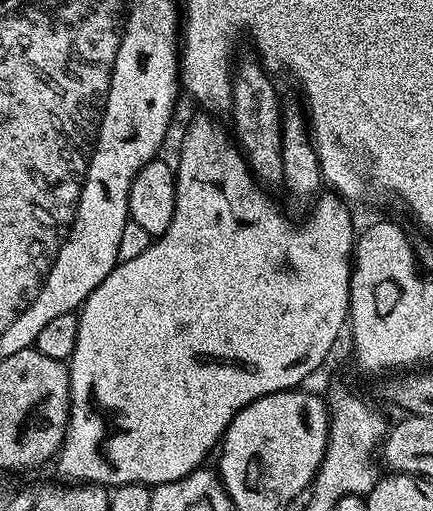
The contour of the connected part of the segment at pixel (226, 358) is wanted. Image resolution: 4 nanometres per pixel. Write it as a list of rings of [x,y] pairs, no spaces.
[[[200,113],[200,114],[204,114],[204,115],[200,115],[200,116],[198,116],[198,117],[197,117],[197,119],[196,119],[196,120],[194,120],[194,121],[193,121],[193,123],[192,123],[192,124],[190,124],[190,125],[189,125],[189,127],[188,127],[188,128],[186,128],[186,129],[185,129],[185,131],[184,131],[184,140],[182,140],[182,141],[181,141],[181,143],[180,143],[180,160],[178,160],[178,161],[177,161],[177,160],[175,160],[175,163],[174,163],[174,170],[175,170],[175,173],[176,173],[176,200],[175,200],[175,201],[174,201],[174,217],[173,217],[173,218],[172,218],[172,220],[171,220],[171,221],[170,221],[170,229],[166,229],[166,233],[162,233],[162,234],[161,234],[161,235],[159,235],[159,237],[156,237],[156,238],[153,238],[153,239],[152,239],[152,240],[151,240],[151,242],[149,242],[149,244],[148,244],[148,248],[147,248],[147,249],[145,249],[145,250],[144,250],[144,251],[143,251],[143,252],[142,252],[142,253],[138,253],[138,257],[130,257],[130,261],[126,261],[126,262],[125,262],[125,263],[121,263],[121,262],[117,262],[117,264],[116,264],[116,268],[115,268],[115,269],[113,269],[113,270],[112,270],[112,272],[111,272],[111,273],[110,273],[110,274],[109,274],[109,275],[107,275],[107,276],[106,276],[106,278],[104,278],[104,280],[102,280],[102,281],[101,281],[101,282],[100,282],[100,284],[98,284],[98,286],[96,286],[96,288],[95,288],[95,289],[94,289],[94,290],[92,290],[92,292],[91,292],[91,293],[90,293],[90,294],[88,294],[88,297],[87,297],[87,299],[85,299],[85,300],[84,300],[84,302],[83,302],[83,304],[82,304],[82,306],[81,306],[81,307],[80,307],[80,308],[79,308],[79,311],[78,311],[78,322],[77,322],[77,325],[76,325],[76,344],[75,344],[75,345],[74,345],[74,349],[73,349],[73,350],[72,350],[72,357],[71,357],[71,360],[70,360],[70,366],[69,366],[69,367],[68,367],[68,376],[69,376],[69,377],[70,377],[70,401],[71,401],[71,402],[72,402],[72,404],[71,404],[71,405],[69,405],[69,406],[68,406],[68,431],[67,431],[67,432],[66,432],[66,433],[65,433],[65,435],[64,435],[64,444],[62,444],[62,446],[61,446],[61,447],[60,447],[60,453],[59,453],[59,455],[57,455],[57,456],[56,456],[56,458],[55,458],[55,460],[54,460],[54,468],[55,468],[55,467],[56,467],[56,471],[57,471],[57,473],[58,473],[58,474],[60,474],[60,475],[61,475],[61,477],[62,477],[62,478],[64,478],[64,479],[61,479],[61,480],[64,480],[64,481],[67,481],[67,482],[68,482],[68,483],[69,483],[69,484],[72,484],[72,485],[99,485],[99,486],[101,486],[101,487],[103,487],[103,488],[105,488],[105,489],[111,489],[111,488],[114,488],[114,487],[121,487],[121,486],[122,486],[122,485],[126,485],[126,484],[127,484],[127,483],[147,483],[147,484],[149,484],[149,485],[155,485],[155,484],[157,484],[157,483],[169,483],[169,482],[170,482],[170,481],[178,481],[178,480],[179,480],[179,479],[181,479],[181,478],[182,478],[182,477],[186,477],[186,476],[187,476],[187,475],[189,475],[189,474],[190,474],[190,473],[191,473],[191,472],[192,472],[192,471],[195,471],[195,470],[197,470],[197,468],[199,468],[199,467],[200,467],[200,466],[201,466],[201,464],[203,464],[203,463],[200,463],[200,462],[202,462],[202,461],[203,461],[203,459],[204,459],[204,458],[206,458],[206,457],[207,457],[207,455],[208,455],[208,454],[210,454],[210,453],[211,453],[211,451],[212,451],[212,454],[213,454],[213,452],[215,452],[215,451],[216,451],[216,450],[217,450],[217,447],[218,447],[218,444],[219,444],[219,442],[220,442],[220,440],[221,440],[221,439],[223,439],[223,438],[224,438],[224,431],[225,431],[225,429],[227,429],[227,428],[228,428],[228,426],[229,426],[229,425],[230,425],[230,421],[234,421],[234,417],[235,417],[235,416],[236,416],[236,415],[237,415],[237,414],[238,414],[238,412],[239,412],[239,411],[240,411],[240,410],[241,410],[241,409],[242,409],[242,408],[244,408],[244,407],[245,407],[245,406],[246,406],[246,405],[250,405],[250,404],[251,404],[251,403],[252,403],[252,402],[253,402],[253,401],[254,401],[254,400],[256,400],[256,399],[261,399],[261,398],[262,398],[262,397],[266,397],[266,396],[267,396],[267,395],[273,395],[273,394],[274,394],[274,393],[278,393],[278,392],[279,392],[279,391],[290,391],[290,390],[293,390],[293,389],[296,389],[296,388],[299,388],[299,387],[300,387],[300,386],[301,386],[301,384],[303,384],[303,383],[300,383],[300,382],[302,382],[302,381],[303,381],[303,379],[304,379],[304,378],[306,378],[306,377],[307,377],[307,375],[312,375],[312,374],[314,374],[314,373],[315,373],[315,371],[316,371],[316,370],[318,370],[318,369],[320,369],[320,370],[321,370],[321,368],[323,368],[323,367],[324,367],[324,366],[325,366],[325,364],[324,364],[324,363],[325,363],[325,361],[326,361],[326,355],[327,355],[327,354],[328,354],[328,353],[329,353],[329,352],[330,352],[330,347],[331,347],[331,345],[332,345],[332,344],[333,344],[333,343],[334,343],[334,339],[335,339],[335,338],[336,338],[336,337],[338,337],[338,333],[339,333],[339,332],[340,332],[340,331],[342,331],[342,330],[345,330],[345,327],[346,327],[346,304],[348,304],[348,302],[349,302],[349,301],[350,301],[350,281],[351,281],[351,280],[352,280],[352,268],[353,268],[353,266],[354,266],[354,244],[355,244],[355,241],[356,241],[356,236],[357,236],[357,232],[356,232],[356,231],[355,231],[355,230],[353,230],[353,231],[352,231],[352,215],[351,215],[351,213],[350,213],[350,212],[348,212],[348,207],[347,207],[347,205],[346,205],[346,204],[344,204],[344,203],[347,203],[347,202],[345,202],[345,200],[344,200],[344,199],[343,199],[343,198],[341,198],[341,196],[340,196],[340,195],[339,195],[339,194],[336,194],[336,193],[332,193],[332,194],[333,194],[333,195],[326,195],[326,193],[324,193],[324,194],[321,194],[321,195],[320,195],[320,196],[319,196],[319,198],[317,198],[317,199],[316,199],[316,200],[315,200],[315,202],[314,202],[314,203],[312,203],[312,205],[311,205],[311,207],[310,207],[310,210],[309,210],[309,211],[308,211],[308,212],[307,212],[307,214],[309,214],[309,215],[308,215],[308,220],[306,220],[306,221],[305,221],[305,223],[291,223],[291,221],[290,221],[290,220],[288,220],[288,219],[287,219],[287,217],[286,217],[286,216],[284,216],[284,215],[283,215],[283,213],[282,213],[282,212],[280,212],[280,211],[279,211],[279,209],[278,209],[278,208],[276,208],[276,203],[275,203],[275,201],[274,201],[274,200],[272,200],[272,199],[271,199],[271,197],[270,197],[270,196],[268,196],[268,195],[271,195],[271,194],[269,194],[269,192],[268,192],[268,191],[267,191],[267,190],[265,190],[265,188],[264,188],[264,187],[263,187],[263,186],[261,186],[261,184],[260,184],[260,183],[258,183],[258,182],[257,182],[257,179],[256,179],[256,178],[255,178],[255,176],[254,176],[254,175],[253,175],[253,174],[252,174],[252,170],[251,170],[251,168],[250,168],[250,167],[249,167],[249,165],[248,165],[248,161],[247,161],[247,159],[245,159],[245,157],[244,157],[244,155],[243,155],[243,154],[242,154],[242,151],[241,151],[241,149],[240,149],[240,147],[239,147],[239,146],[237,146],[237,144],[236,144],[236,143],[235,143],[235,142],[234,142],[234,139],[233,139],[233,136],[232,136],[232,135],[231,135],[231,134],[230,134],[230,131],[229,131],[229,128],[228,128],[228,127],[227,127],[227,126],[226,126],[226,128],[224,128],[224,127],[223,127],[223,125],[222,125],[222,124],[220,124],[220,123],[215,123],[215,121],[214,121],[214,120],[212,120],[212,119],[211,119],[211,117],[210,117],[210,116],[208,116],[208,115],[211,115],[211,114],[208,114],[208,113]]]

